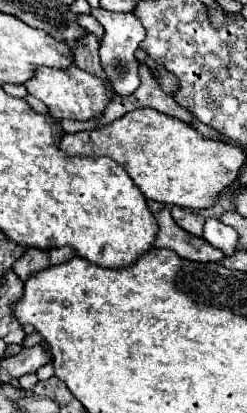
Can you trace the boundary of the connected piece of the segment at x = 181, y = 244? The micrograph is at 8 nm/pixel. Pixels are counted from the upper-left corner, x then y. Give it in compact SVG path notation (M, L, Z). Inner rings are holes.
M164 207L154 217L158 223L154 247L168 247L168 249L176 251L182 259L188 259L188 261L200 261L200 263L222 261L224 253L220 249L212 247L202 237L194 237L194 235L186 233L182 227L178 227L174 223L174 219L170 215L170 207Z

